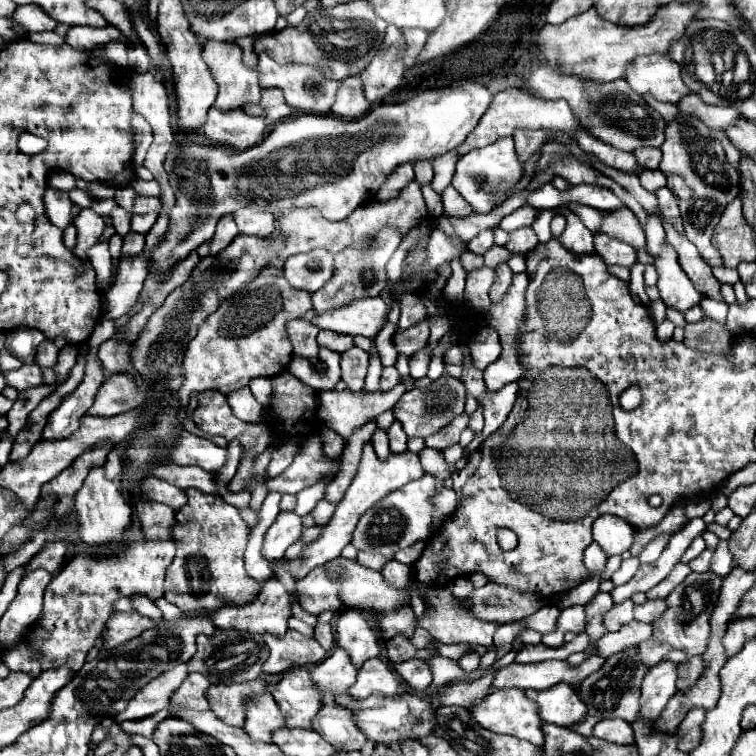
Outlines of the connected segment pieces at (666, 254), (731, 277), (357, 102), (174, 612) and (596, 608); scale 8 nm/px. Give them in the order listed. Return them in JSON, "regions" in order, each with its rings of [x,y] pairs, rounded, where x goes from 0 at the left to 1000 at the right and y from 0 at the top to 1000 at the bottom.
{"regions":[[[[885,327],[877,329],[877,337],[869,343],[866,356],[872,361],[869,382],[872,382],[880,403],[906,411],[925,401],[927,390],[922,388],[922,382],[917,380],[914,369],[906,364],[906,358],[896,351],[893,335]]],[[[943,353],[943,364],[948,366],[951,374],[972,374],[978,372],[975,356],[962,356],[962,353]]],[[[467,99],[467,102],[454,104],[438,147],[454,157],[475,157],[478,152],[485,149],[488,142],[491,142],[491,136],[483,128],[478,99]]],[[[217,791],[206,794],[205,799],[214,808],[217,820],[235,820],[243,813],[234,802],[221,796]]],[[[790,784],[784,790],[784,795],[779,800],[774,800],[774,811],[776,811],[776,821],[784,819],[787,813],[800,813],[806,806],[811,803],[811,795],[808,795],[808,787],[806,784]]]]}

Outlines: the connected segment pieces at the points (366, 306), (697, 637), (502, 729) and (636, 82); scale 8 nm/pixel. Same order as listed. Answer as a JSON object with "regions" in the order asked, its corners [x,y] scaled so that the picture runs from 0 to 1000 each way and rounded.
{"regions":[[[[485,393],[467,398],[425,419],[411,419],[422,435],[435,435],[454,443],[480,443],[493,448],[512,422],[512,401],[504,393]]],[[[940,755],[935,758],[911,758],[911,763],[893,776],[890,784],[903,784],[903,798],[898,803],[885,803],[872,821],[866,821],[866,837],[864,837],[864,848],[869,851],[885,851],[890,853],[890,858],[901,858],[909,866],[930,866],[933,856],[935,856],[935,845],[940,837],[940,811],[946,806],[948,790],[951,790],[951,779],[954,779],[956,763],[943,761]]],[[[655,911],[655,914],[649,914],[636,930],[623,935],[623,946],[636,962],[642,962],[652,970],[679,972],[679,975],[694,978],[694,980],[700,980],[710,988],[716,988],[721,983],[718,970],[716,970],[716,956],[718,954],[713,951],[710,930],[700,927],[689,911]]],[[[872,70],[843,75],[832,86],[827,107],[840,123],[861,123],[869,134],[898,136],[906,126],[914,123],[901,104],[898,86],[882,73]]]]}

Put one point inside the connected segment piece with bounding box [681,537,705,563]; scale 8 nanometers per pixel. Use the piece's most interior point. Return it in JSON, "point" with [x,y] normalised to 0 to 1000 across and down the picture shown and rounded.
{"point":[923,721]}

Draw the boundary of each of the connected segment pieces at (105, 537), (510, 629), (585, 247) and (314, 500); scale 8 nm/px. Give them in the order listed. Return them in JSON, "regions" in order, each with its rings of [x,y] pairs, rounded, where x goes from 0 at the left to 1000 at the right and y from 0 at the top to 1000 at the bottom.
{"regions":[[[[123,618],[118,628],[112,631],[110,644],[99,655],[99,671],[102,671],[102,684],[104,684],[104,710],[107,716],[118,721],[142,721],[142,718],[160,718],[163,716],[163,702],[173,692],[173,668],[165,665],[165,657],[157,647],[155,639],[144,636],[139,631],[136,618]]],[[[687,823],[663,827],[653,840],[652,849],[657,854],[667,853],[669,860],[675,861],[680,847],[692,833],[693,832]]],[[[750,279],[747,282],[749,300],[741,317],[745,319],[745,327],[750,327],[758,335],[787,335],[784,329],[784,308],[771,298],[771,292]]],[[[431,631],[417,643],[406,644],[406,647],[401,647],[401,649],[396,649],[396,652],[393,652],[393,671],[390,671],[390,679],[398,681],[398,684],[406,681],[406,679],[411,679],[414,671],[427,660],[430,646],[435,639],[437,634]]]]}

